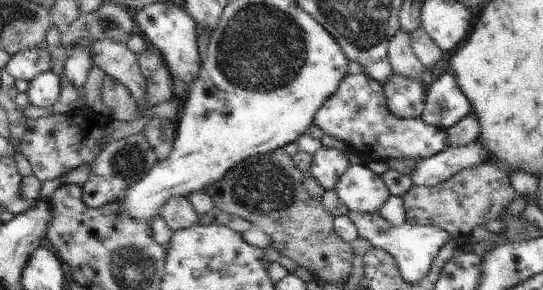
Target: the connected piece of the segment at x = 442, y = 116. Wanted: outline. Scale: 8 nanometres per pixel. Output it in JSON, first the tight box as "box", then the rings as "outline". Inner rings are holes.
{"box":[420,74,470,131],"outline":[[[443,74],[427,87],[425,108],[420,115],[427,124],[447,131],[470,113],[470,100],[462,93],[454,74]]]}

